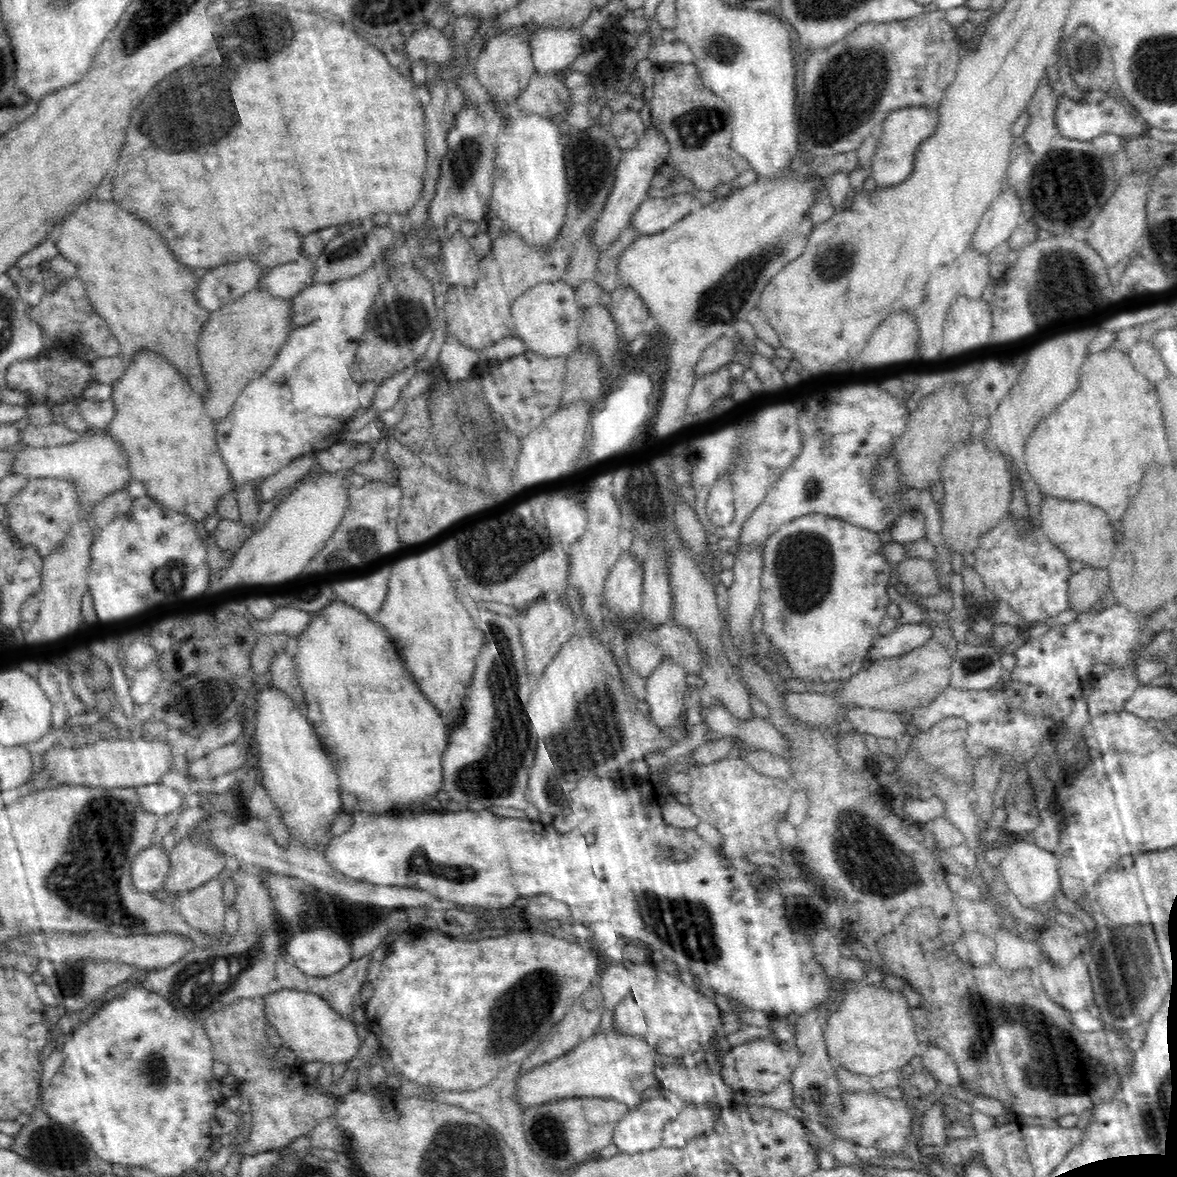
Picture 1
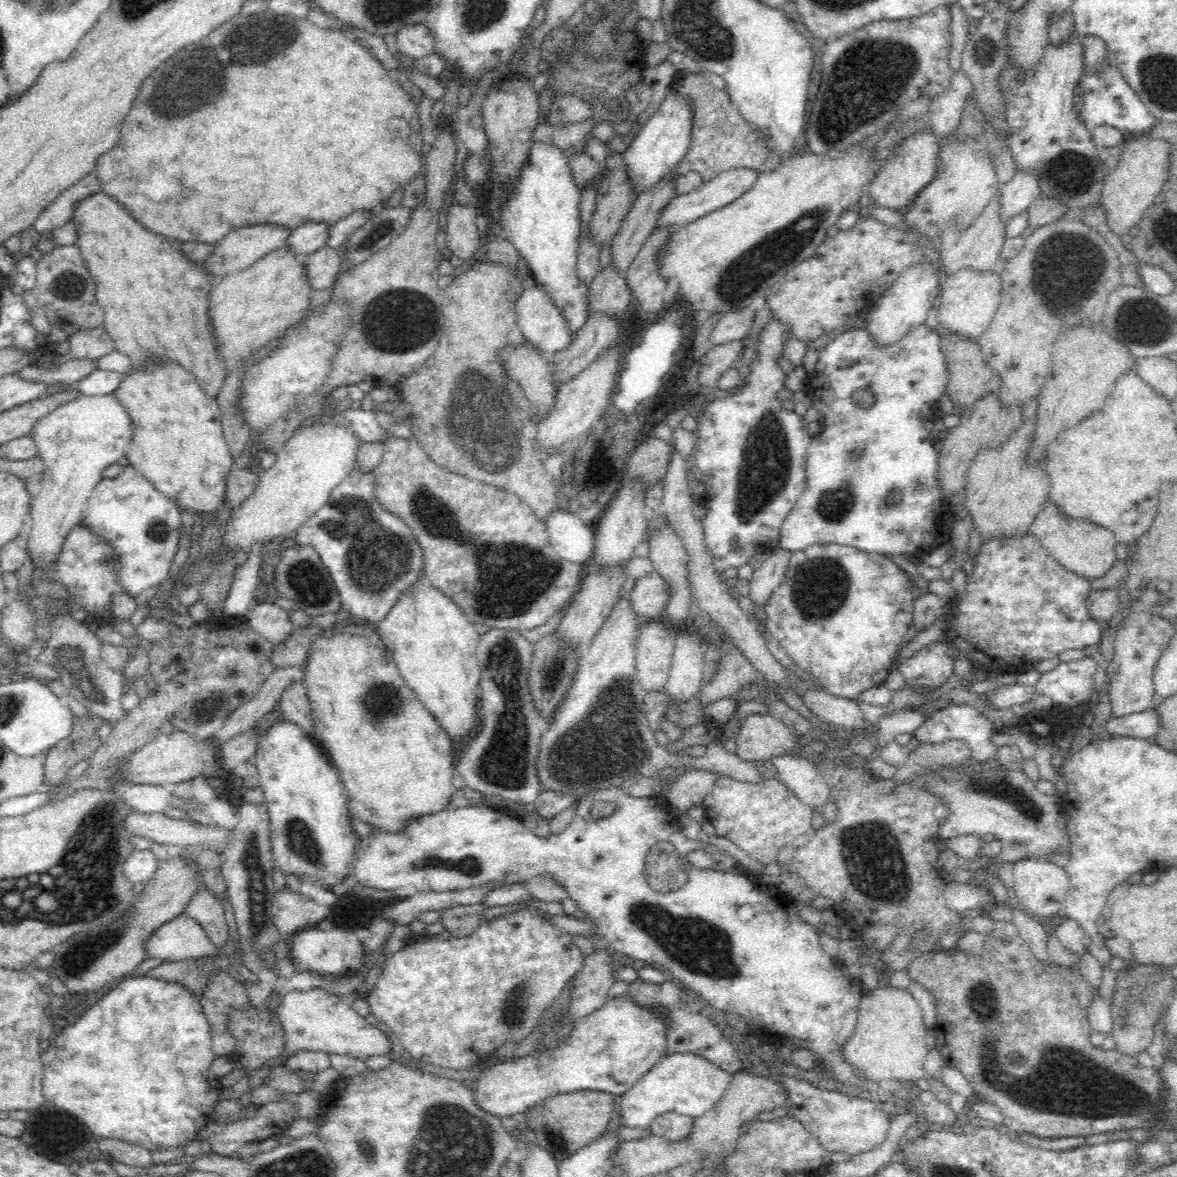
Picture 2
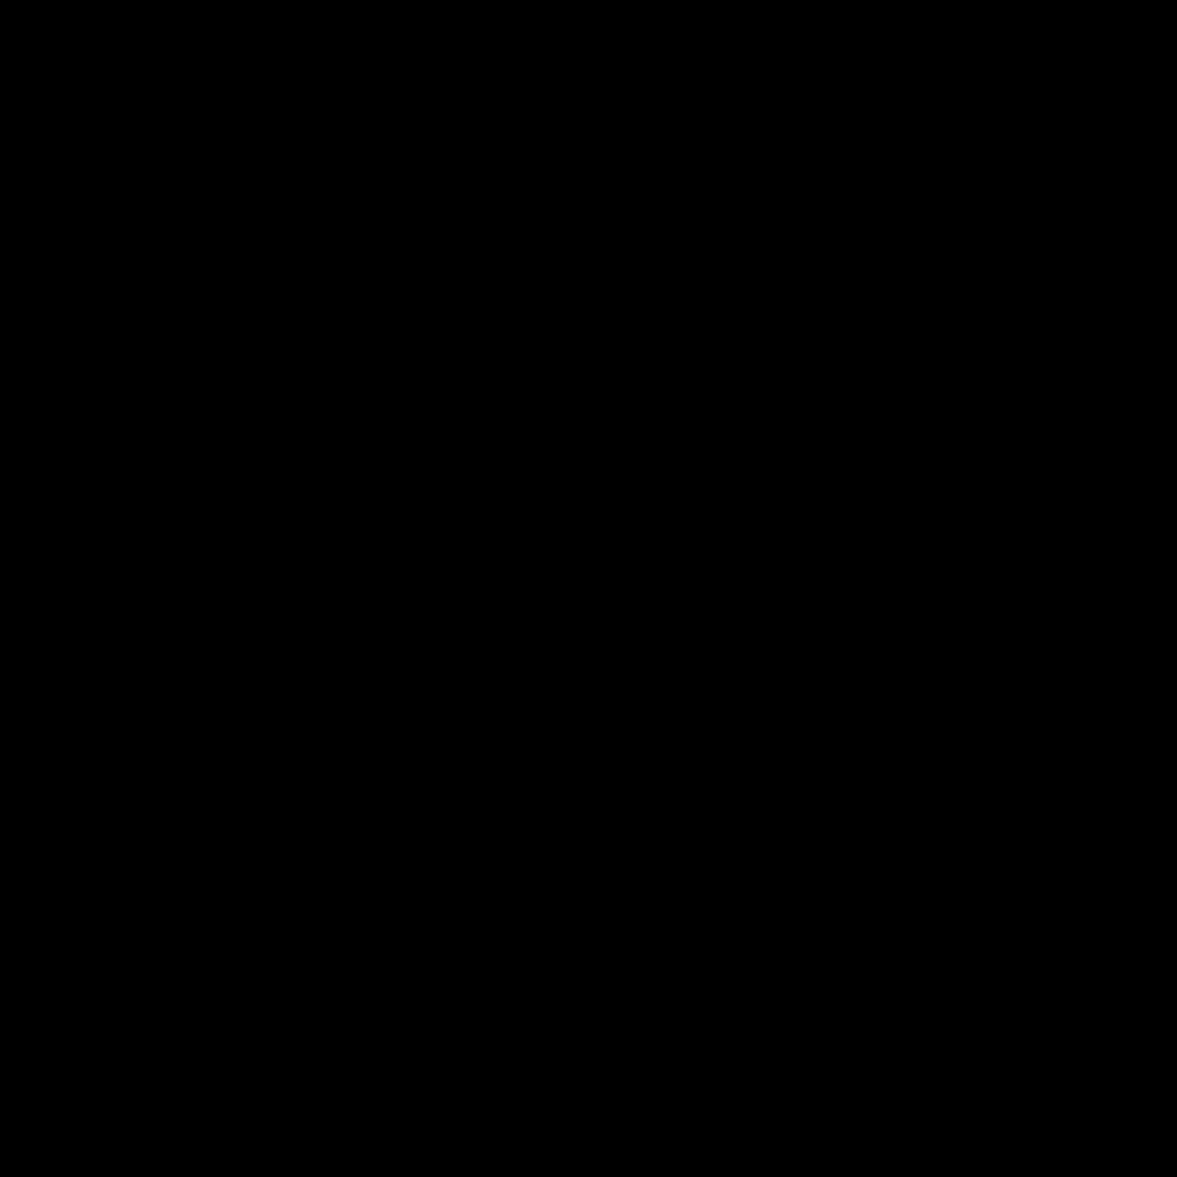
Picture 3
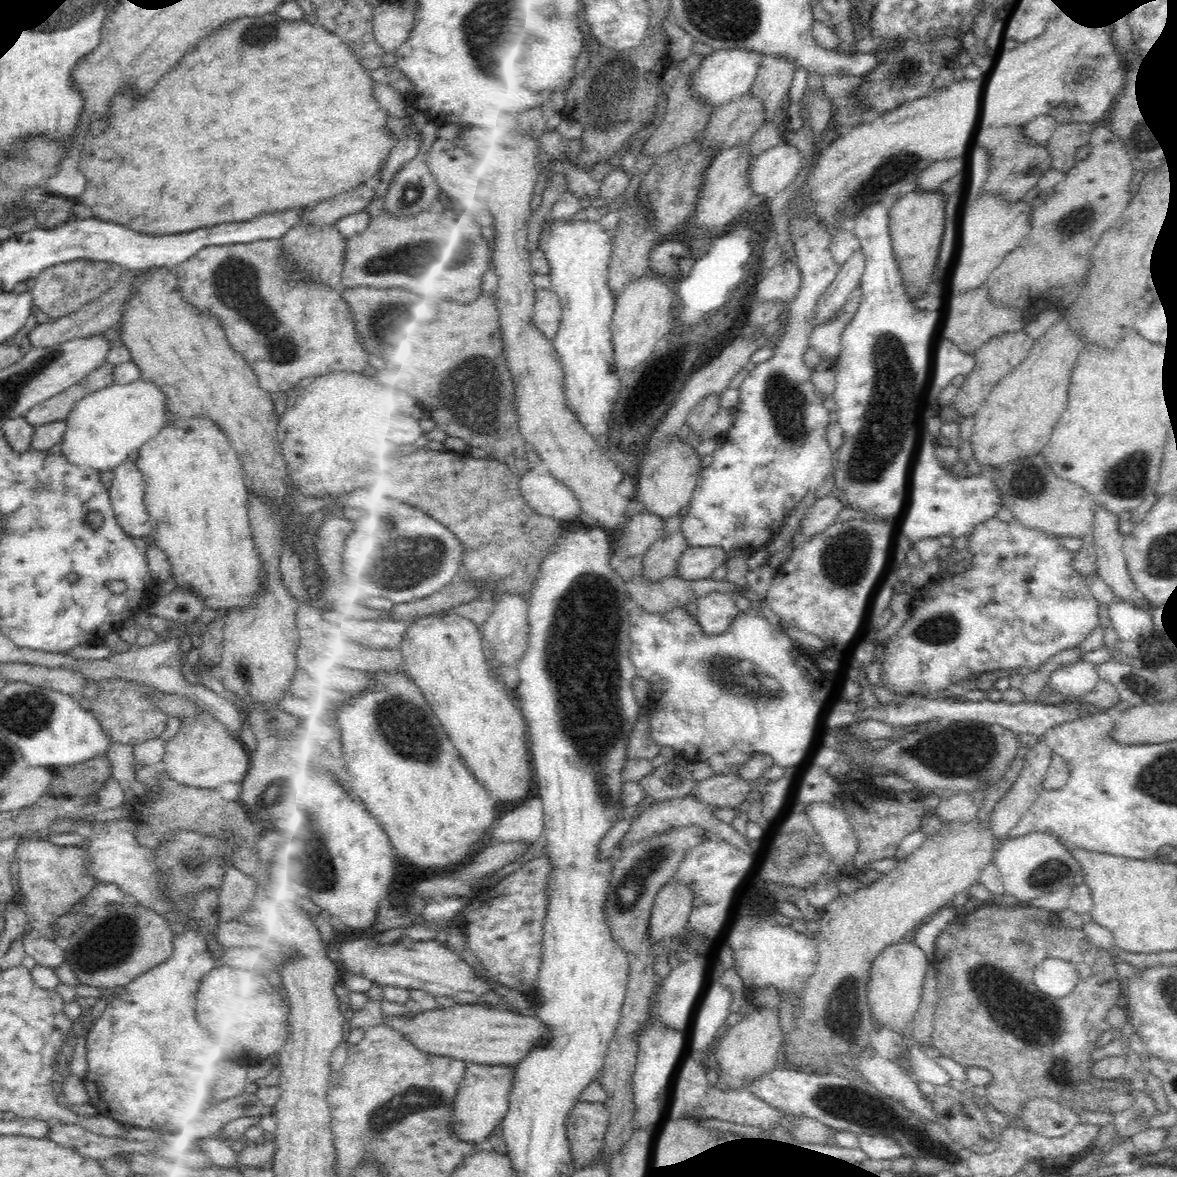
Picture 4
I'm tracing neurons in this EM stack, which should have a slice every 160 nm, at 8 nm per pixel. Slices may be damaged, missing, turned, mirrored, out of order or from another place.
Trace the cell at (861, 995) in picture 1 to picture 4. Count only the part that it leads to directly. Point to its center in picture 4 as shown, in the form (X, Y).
(897, 982)

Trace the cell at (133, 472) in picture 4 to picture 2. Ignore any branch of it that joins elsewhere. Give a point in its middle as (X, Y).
(145, 528)

